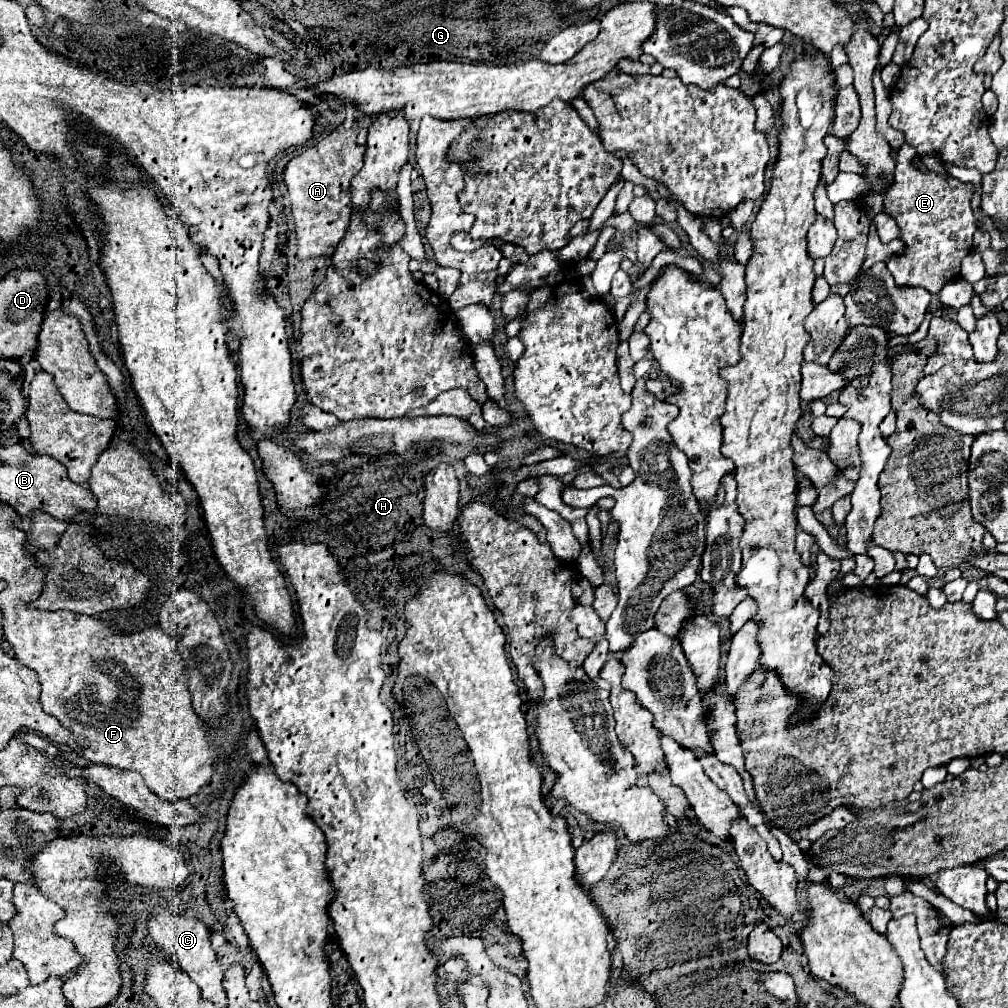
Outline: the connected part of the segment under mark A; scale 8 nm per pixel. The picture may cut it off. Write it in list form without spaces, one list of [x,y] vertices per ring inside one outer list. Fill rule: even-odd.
[[[352,121],[350,127],[346,123],[338,125],[326,137],[318,139],[312,147],[300,151],[294,159],[290,159],[288,165],[282,171],[282,183],[288,189],[292,217],[294,217],[294,225],[296,225],[296,245],[298,245],[296,257],[298,259],[332,257],[332,253],[336,251],[336,245],[342,241],[342,237],[346,235],[346,231],[350,227],[352,215],[358,213],[358,209],[352,203],[352,185],[350,185],[350,181],[362,167],[366,147],[356,143],[356,133],[358,133],[358,121]]]

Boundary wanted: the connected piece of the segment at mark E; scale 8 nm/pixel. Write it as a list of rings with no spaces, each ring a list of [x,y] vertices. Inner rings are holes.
[[[906,143],[896,155],[894,181],[884,195],[884,211],[896,219],[900,227],[900,239],[906,243],[906,251],[886,259],[890,273],[898,285],[924,287],[930,293],[938,293],[944,283],[960,275],[960,263],[972,249],[972,235],[976,231],[976,219],[970,209],[970,195],[974,185],[960,183],[954,177],[942,177],[932,171],[920,171],[910,165],[916,157]]]

